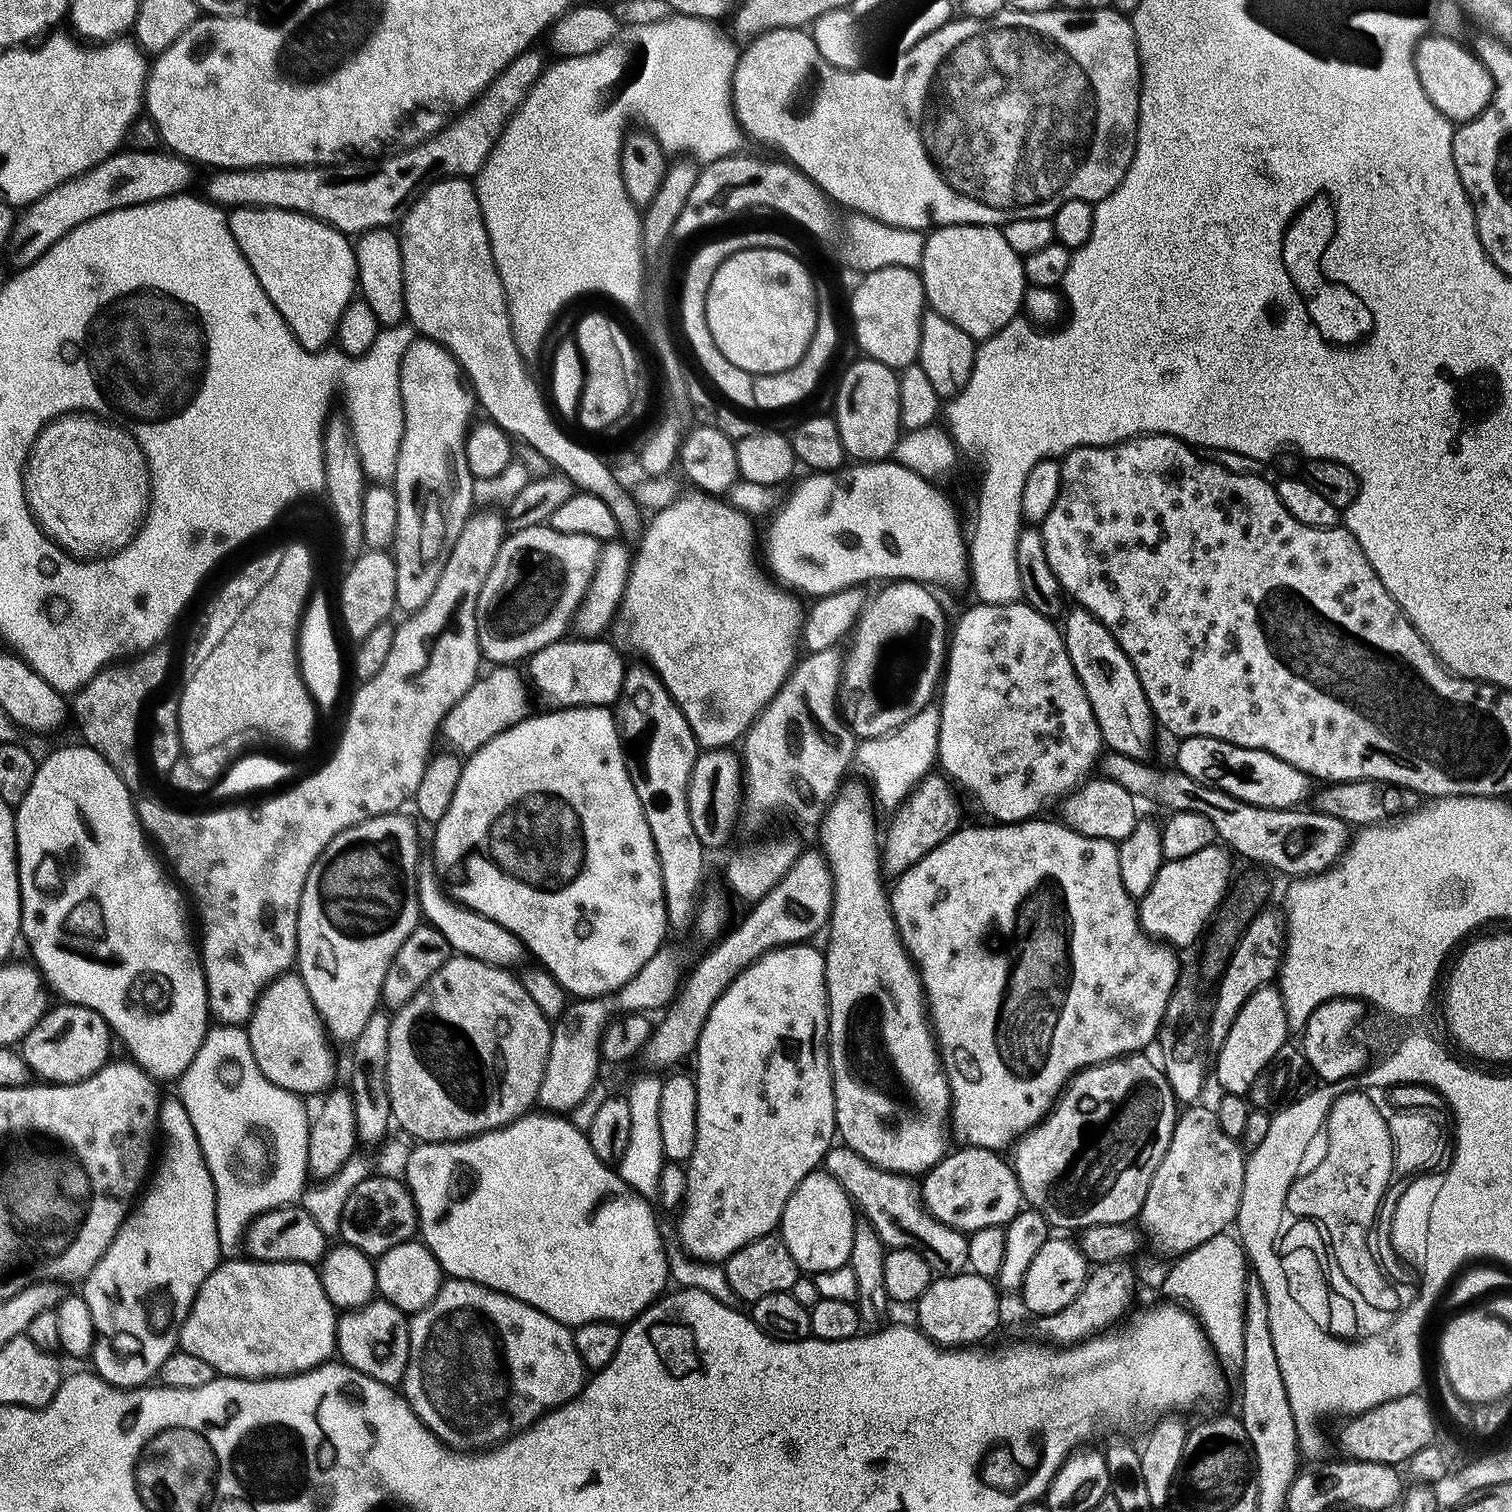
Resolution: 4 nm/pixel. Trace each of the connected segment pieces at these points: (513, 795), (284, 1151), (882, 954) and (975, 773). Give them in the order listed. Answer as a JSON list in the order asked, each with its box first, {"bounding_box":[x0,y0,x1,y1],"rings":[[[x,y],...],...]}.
[{"bounding_box":[431,707,670,997],"rings":[[[563,707],[555,711],[544,710],[541,716],[529,714],[514,726],[502,730],[502,734],[490,738],[486,746],[463,761],[463,766],[458,778],[458,790],[454,790],[454,799],[450,801],[450,810],[446,810],[446,814],[442,814],[442,818],[434,825],[436,837],[432,840],[431,859],[448,895],[470,910],[498,922],[498,926],[506,926],[506,930],[513,932],[533,957],[540,959],[537,961],[552,973],[569,997],[611,996],[623,984],[630,982],[630,978],[634,978],[634,974],[638,974],[646,962],[650,962],[652,955],[660,951],[665,943],[664,935],[670,932],[664,906],[662,870],[658,866],[654,838],[650,838],[650,826],[646,822],[642,802],[638,802],[638,790],[634,790],[626,770],[624,748],[620,744],[615,715],[607,707]]]},{"bounding_box":[178,1023,310,1254],"rings":[[[217,1023],[209,1027],[208,1032],[202,1038],[202,1046],[198,1046],[198,1054],[194,1054],[194,1062],[178,1078],[180,1092],[178,1098],[186,1106],[186,1114],[190,1114],[190,1122],[194,1122],[194,1134],[198,1134],[198,1146],[202,1146],[202,1154],[206,1158],[206,1166],[214,1178],[214,1190],[216,1191],[216,1225],[218,1226],[218,1242],[220,1251],[224,1254],[232,1254],[237,1247],[241,1247],[244,1233],[248,1227],[264,1212],[269,1212],[275,1208],[287,1208],[295,1205],[301,1199],[306,1185],[309,1183],[310,1175],[308,1171],[307,1144],[308,1130],[310,1123],[310,1112],[304,1109],[305,1101],[296,1093],[290,1090],[282,1090],[282,1086],[274,1086],[262,1070],[258,1070],[258,1062],[254,1062],[254,1050],[250,1050],[250,1038],[247,1027],[239,1024]]]},{"bounding_box":[818,784,952,1178],"rings":[[[841,784],[818,825],[818,848],[832,871],[832,914],[826,928],[828,948],[823,949],[824,981],[828,987],[826,1064],[832,1068],[836,1131],[843,1147],[854,1150],[882,1170],[916,1178],[934,1167],[949,1151],[952,1094],[926,1015],[920,974],[900,940],[886,884],[884,888],[880,881],[882,852],[878,847],[878,832],[876,836],[876,816],[872,813],[874,802],[869,789],[860,784]]]},{"bounding_box":[936,602,1105,824],"rings":[[[976,602],[973,603],[973,605],[973,608],[966,609],[965,612],[957,618],[956,629],[954,629],[954,627],[951,629],[950,643],[946,648],[946,655],[948,654],[948,669],[946,669],[946,667],[943,669],[942,691],[938,696],[938,707],[940,710],[940,729],[938,730],[936,759],[938,761],[939,771],[943,773],[943,775],[947,777],[947,779],[951,781],[951,783],[955,785],[955,787],[959,789],[961,793],[963,793],[963,795],[966,797],[966,800],[966,795],[968,795],[968,800],[970,803],[972,803],[973,810],[976,811],[978,815],[985,816],[985,821],[995,822],[997,824],[1019,824],[1021,820],[1031,820],[1033,818],[1039,817],[1041,813],[1043,813],[1040,812],[1043,810],[1043,808],[1050,807],[1052,803],[1055,805],[1061,798],[1067,798],[1071,796],[1072,793],[1075,792],[1076,789],[1079,788],[1085,780],[1089,779],[1089,777],[1093,775],[1092,767],[1094,767],[1094,769],[1097,767],[1098,761],[1101,759],[1102,753],[1105,751],[1104,739],[1098,730],[1098,718],[1094,718],[1094,710],[1090,710],[1090,698],[1086,698],[1086,690],[1082,690],[1082,682],[1078,682],[1078,674],[1074,674],[1074,666],[1070,662],[1070,654],[1064,645],[1063,631],[1061,631],[1057,625],[1055,628],[1055,626],[1052,625],[1055,623],[1053,623],[1049,617],[1042,615],[1042,613],[1040,613],[1038,610],[1034,610],[1030,605],[1023,602],[1017,602],[1015,604],[982,604]]]}]

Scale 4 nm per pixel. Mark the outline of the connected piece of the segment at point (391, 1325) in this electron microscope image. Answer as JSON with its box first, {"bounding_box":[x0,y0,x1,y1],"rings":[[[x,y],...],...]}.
{"bounding_box":[336,1298,410,1385],"rings":[[[383,1298],[345,1311],[336,1322],[336,1352],[339,1359],[378,1382],[399,1385],[404,1379],[410,1358],[408,1322],[407,1313]]]}

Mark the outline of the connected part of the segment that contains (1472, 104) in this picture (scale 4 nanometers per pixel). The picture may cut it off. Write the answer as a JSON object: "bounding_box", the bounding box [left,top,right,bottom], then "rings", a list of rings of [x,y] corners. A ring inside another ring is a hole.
{"bounding_box":[1414,34,1492,125],"rings":[[[1435,34],[1423,36],[1416,47],[1414,66],[1418,70],[1418,80],[1426,98],[1442,110],[1442,114],[1453,125],[1465,124],[1478,118],[1492,101],[1492,75],[1480,61],[1471,47],[1460,45],[1459,39],[1442,37]]]}

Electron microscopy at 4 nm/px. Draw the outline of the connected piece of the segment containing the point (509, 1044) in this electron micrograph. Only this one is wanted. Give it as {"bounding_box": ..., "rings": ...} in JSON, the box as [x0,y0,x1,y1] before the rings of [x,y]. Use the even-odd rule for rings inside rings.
{"bounding_box":[386,955,552,1142],"rings":[[[453,955],[426,981],[422,990],[418,990],[418,994],[414,994],[414,998],[410,998],[410,1002],[406,1002],[406,1006],[395,1009],[392,1016],[388,1057],[386,1058],[386,1078],[388,1079],[392,1120],[400,1123],[401,1130],[409,1132],[414,1138],[413,1141],[416,1142],[467,1140],[469,1136],[477,1136],[483,1132],[506,1126],[510,1121],[525,1115],[537,1103],[551,1045],[552,1024],[549,1017],[544,1016],[542,1010],[538,1010],[538,1006],[534,1006],[534,998],[530,998],[530,994],[526,994],[519,979],[509,969],[495,968],[469,956]]]}

